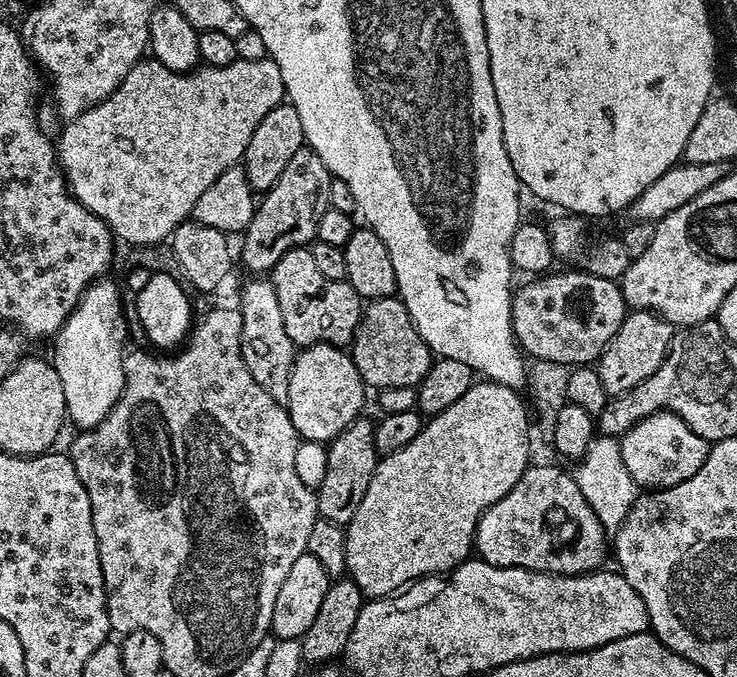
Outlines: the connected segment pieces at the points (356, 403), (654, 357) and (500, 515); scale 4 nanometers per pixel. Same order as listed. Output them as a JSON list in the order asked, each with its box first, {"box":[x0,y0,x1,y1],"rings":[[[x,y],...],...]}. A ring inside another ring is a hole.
[{"box":[286,344,366,445],"rings":[[[311,344],[308,348],[300,348],[290,370],[290,394],[286,405],[290,422],[294,422],[294,430],[300,435],[301,440],[313,440],[327,445],[361,415],[360,407],[364,404],[364,392],[366,393],[364,379],[358,374],[351,355],[343,347],[335,344]]]},{"box":[595,310,673,398],"rings":[[[632,310],[625,315],[622,326],[618,326],[618,334],[610,338],[604,353],[595,365],[598,378],[602,378],[602,386],[606,386],[609,397],[615,398],[629,392],[638,382],[646,382],[658,366],[668,356],[668,347],[672,344],[673,325],[665,322],[655,312]]]},{"box":[474,463,610,576],"rings":[[[533,463],[524,471],[522,478],[518,478],[510,494],[498,498],[494,506],[484,509],[476,527],[474,548],[479,559],[499,568],[525,568],[552,572],[555,576],[584,576],[605,567],[604,559],[610,556],[610,540],[604,536],[607,536],[606,529],[598,522],[594,510],[590,510],[590,502],[582,498],[575,475],[552,464]]]}]

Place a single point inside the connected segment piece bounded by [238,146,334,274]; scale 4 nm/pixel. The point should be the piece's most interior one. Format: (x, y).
(286, 217)

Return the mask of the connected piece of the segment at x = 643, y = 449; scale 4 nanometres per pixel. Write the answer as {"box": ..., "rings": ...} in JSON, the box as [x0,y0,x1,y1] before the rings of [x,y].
{"box":[619,412,709,490],"rings":[[[656,412],[639,420],[629,432],[619,437],[622,450],[622,462],[626,462],[626,470],[630,470],[630,478],[644,490],[659,490],[678,486],[678,482],[686,482],[686,478],[694,478],[698,470],[702,470],[702,462],[706,462],[709,441],[704,440],[675,412]]]}

